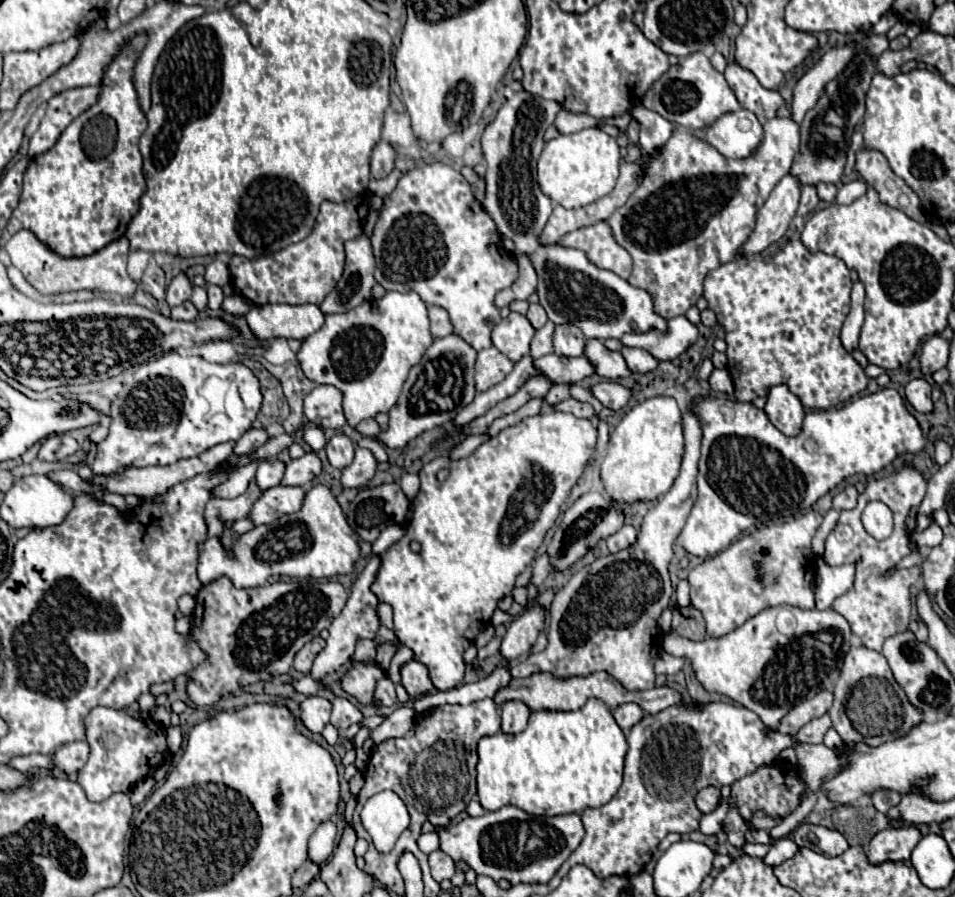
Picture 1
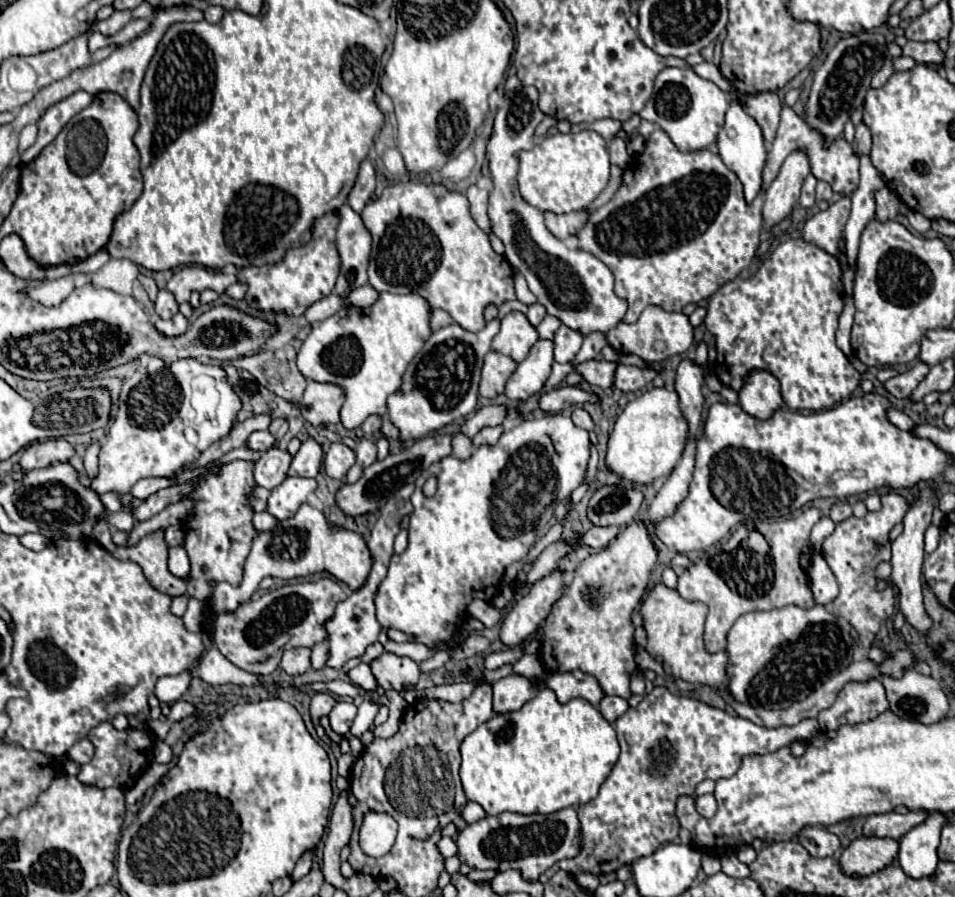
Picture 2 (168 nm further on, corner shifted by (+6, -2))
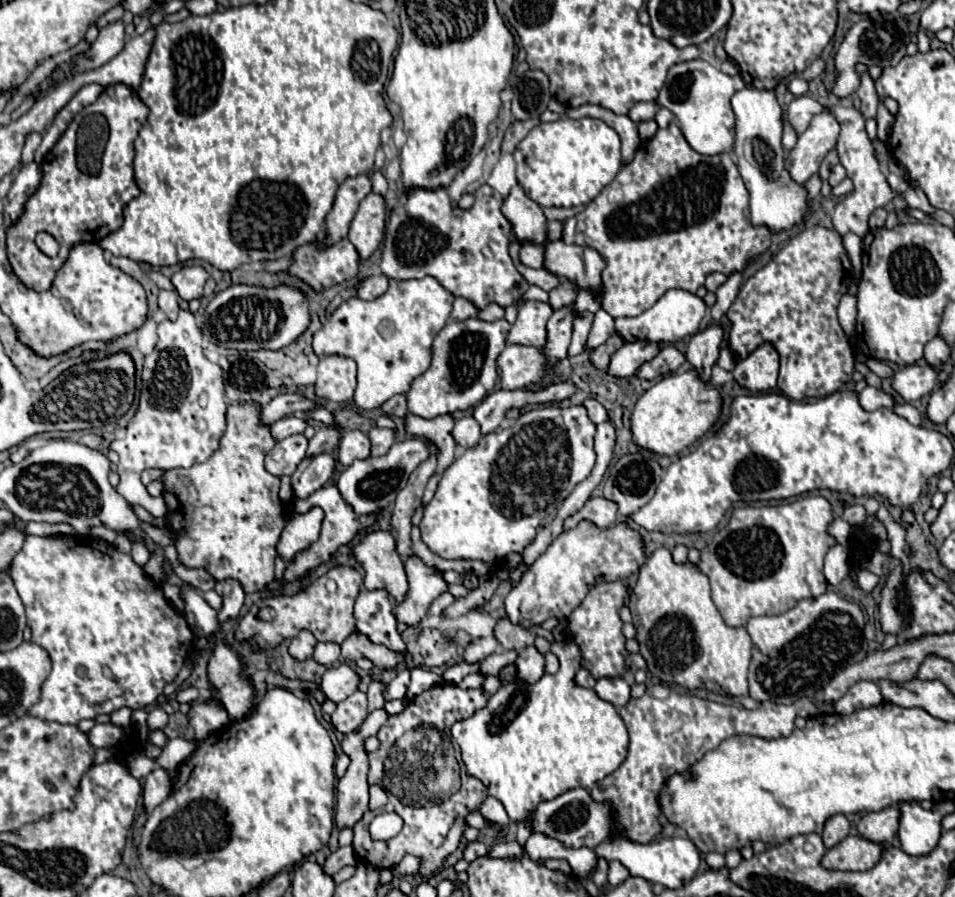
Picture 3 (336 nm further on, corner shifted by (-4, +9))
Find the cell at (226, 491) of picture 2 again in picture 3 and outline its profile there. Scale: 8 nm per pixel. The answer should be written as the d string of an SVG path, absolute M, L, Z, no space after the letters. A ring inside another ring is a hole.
M229 404L227 428L221 438L219 450L205 462L191 468L165 470L161 476L163 498L167 504L165 522L175 534L177 558L185 568L205 568L215 580L237 580L247 594L263 590L273 578L273 562L277 556L277 542L285 528L285 508L279 500L279 478L271 476L263 460L277 442L267 424L259 424L257 404Z

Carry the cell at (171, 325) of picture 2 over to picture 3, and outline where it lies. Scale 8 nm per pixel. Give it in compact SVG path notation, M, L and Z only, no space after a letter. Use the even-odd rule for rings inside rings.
M181 310L175 322L163 320L157 326L159 342L155 350L145 356L145 370L143 370L143 388L139 398L139 410L131 418L127 426L127 436L123 440L113 440L111 450L119 454L117 474L121 482L117 492L131 504L143 506L151 516L163 518L167 514L167 506L163 498L151 498L145 488L141 488L141 472L145 468L191 468L193 464L205 462L217 448L219 440L225 432L225 412L227 412L227 398L225 398L225 382L221 378L221 368L209 362L201 352L201 330L195 326L195 318L189 310Z

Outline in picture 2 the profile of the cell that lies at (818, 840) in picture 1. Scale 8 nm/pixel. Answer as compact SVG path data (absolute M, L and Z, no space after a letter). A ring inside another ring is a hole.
M821 827L801 829L797 833L797 843L801 843L813 857L831 857L841 847L837 835L821 829Z

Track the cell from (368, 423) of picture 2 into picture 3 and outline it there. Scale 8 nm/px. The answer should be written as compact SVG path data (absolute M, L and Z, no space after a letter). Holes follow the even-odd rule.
M399 394L399 396L393 396L391 400L387 400L383 406L383 412L387 414L387 416L405 416L407 414L407 398L403 396L403 394Z

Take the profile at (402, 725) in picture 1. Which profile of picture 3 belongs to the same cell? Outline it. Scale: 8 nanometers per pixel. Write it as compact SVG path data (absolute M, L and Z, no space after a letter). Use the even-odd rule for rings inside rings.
M381 708L381 710L373 710L367 720L359 726L359 730L351 732L351 734L345 734L343 740L341 740L341 748L343 752L351 758L351 764L345 772L345 776L339 780L337 784L337 806L335 806L335 822L339 828L345 828L345 826L353 826L355 822L361 820L361 816L367 812L367 804L369 804L369 784L367 784L367 770L369 770L369 760L367 760L367 752L365 752L365 740L373 734L379 732L379 728L387 722L387 712Z

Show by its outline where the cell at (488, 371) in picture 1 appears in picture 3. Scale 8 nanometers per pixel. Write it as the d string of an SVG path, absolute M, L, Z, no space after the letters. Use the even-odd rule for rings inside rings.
M507 344L497 360L497 366L503 390L529 388L539 384L549 372L547 356L541 348L519 344Z

